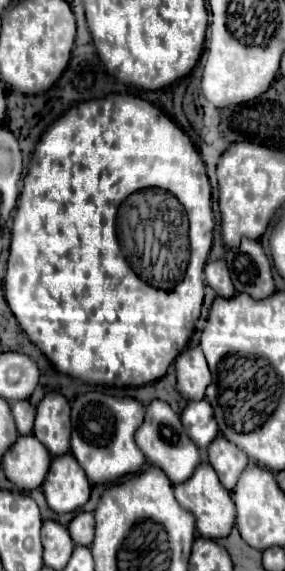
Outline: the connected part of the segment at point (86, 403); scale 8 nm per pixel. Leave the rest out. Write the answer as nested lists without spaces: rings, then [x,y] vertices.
[[[104,392],[80,394],[72,402],[72,442],[70,450],[82,464],[92,484],[108,484],[126,474],[138,472],[144,464],[144,454],[134,442],[134,432],[144,420],[144,406],[130,396],[118,398]]]

